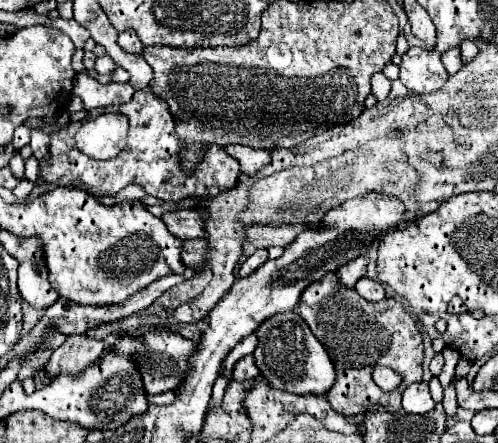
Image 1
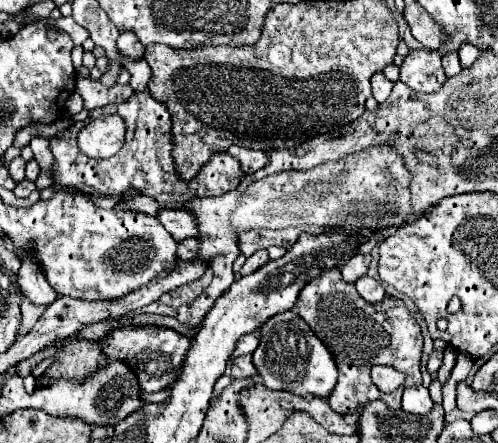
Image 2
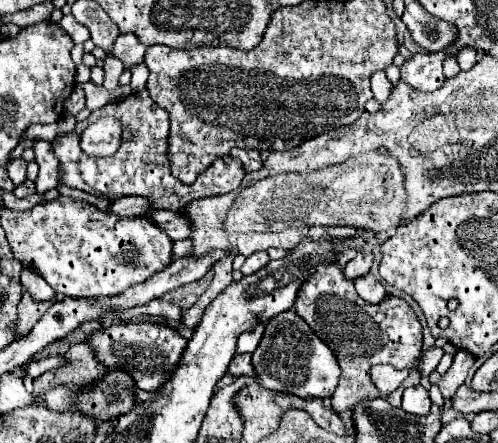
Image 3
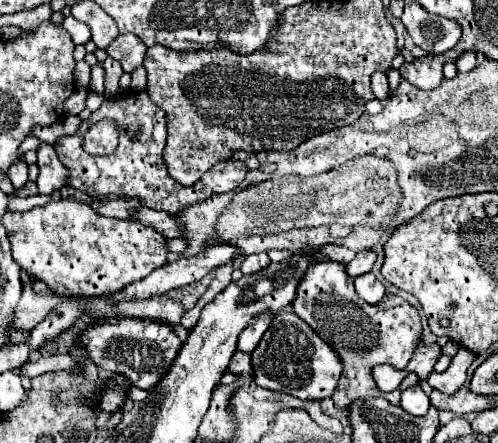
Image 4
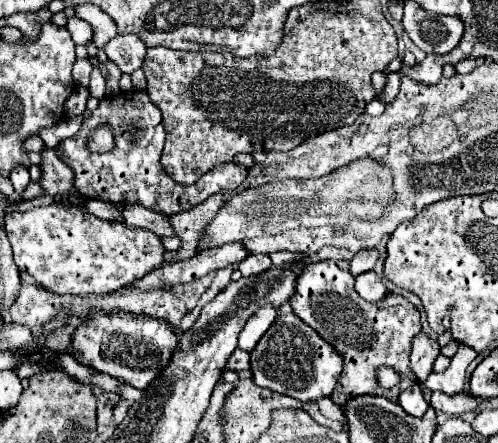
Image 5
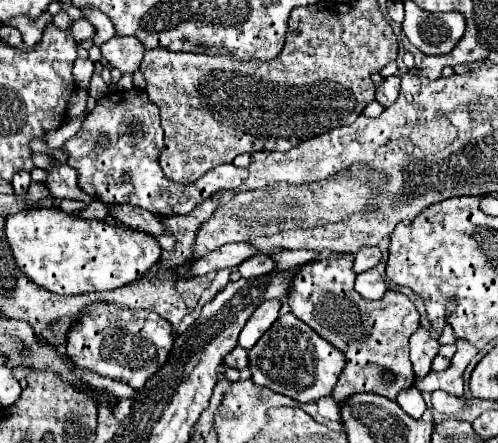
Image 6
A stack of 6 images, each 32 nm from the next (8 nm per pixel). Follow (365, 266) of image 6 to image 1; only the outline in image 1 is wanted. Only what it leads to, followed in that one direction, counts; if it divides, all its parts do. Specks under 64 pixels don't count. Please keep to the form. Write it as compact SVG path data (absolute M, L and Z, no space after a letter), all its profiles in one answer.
M358 256L356 260L348 262L344 268L338 270L338 280L340 280L340 286L344 288L354 288L356 282L360 278L366 276L366 264L368 264L368 256Z

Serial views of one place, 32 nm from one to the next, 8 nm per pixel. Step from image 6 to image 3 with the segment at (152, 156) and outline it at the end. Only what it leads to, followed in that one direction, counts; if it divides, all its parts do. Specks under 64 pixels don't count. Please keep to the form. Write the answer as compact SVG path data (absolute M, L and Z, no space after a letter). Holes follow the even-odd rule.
M148 90L134 92L128 98L120 102L108 103L100 109L91 112L84 122L78 122L76 128L68 134L58 136L52 140L52 150L60 162L60 184L78 188L82 192L88 192L92 196L100 198L120 198L120 196L146 196L150 202L160 210L182 210L188 202L196 198L208 198L226 194L230 190L236 190L244 178L244 168L240 160L234 160L232 156L218 156L198 178L194 184L180 184L170 172L168 162L168 132L170 132L170 120L168 112L160 108L150 96ZM110 116L118 118L124 126L122 146L118 152L110 158L92 158L82 152L78 146L80 132L98 118Z

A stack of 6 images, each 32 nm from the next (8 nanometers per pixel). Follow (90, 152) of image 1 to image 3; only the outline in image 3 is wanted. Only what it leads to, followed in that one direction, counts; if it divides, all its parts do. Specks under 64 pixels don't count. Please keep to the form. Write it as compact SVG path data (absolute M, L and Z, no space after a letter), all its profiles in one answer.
M104 116L90 124L80 136L80 148L88 156L112 156L120 148L120 122Z

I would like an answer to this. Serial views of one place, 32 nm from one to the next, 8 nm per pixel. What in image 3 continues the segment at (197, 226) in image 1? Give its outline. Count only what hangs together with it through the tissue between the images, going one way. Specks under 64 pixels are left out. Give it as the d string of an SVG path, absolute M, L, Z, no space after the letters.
M156 210L148 214L160 228L166 230L166 234L172 240L184 240L192 236L192 222L188 220L188 216L184 216L184 212L164 212L164 210Z

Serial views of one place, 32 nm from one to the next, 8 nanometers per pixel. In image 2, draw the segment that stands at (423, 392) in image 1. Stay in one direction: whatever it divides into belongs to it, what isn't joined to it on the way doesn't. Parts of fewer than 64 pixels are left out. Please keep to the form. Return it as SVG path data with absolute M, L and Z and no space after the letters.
M414 384L404 390L404 396L402 396L402 410L404 412L422 416L422 414L430 412L432 406L434 406L434 402L432 402L428 388L424 384Z

